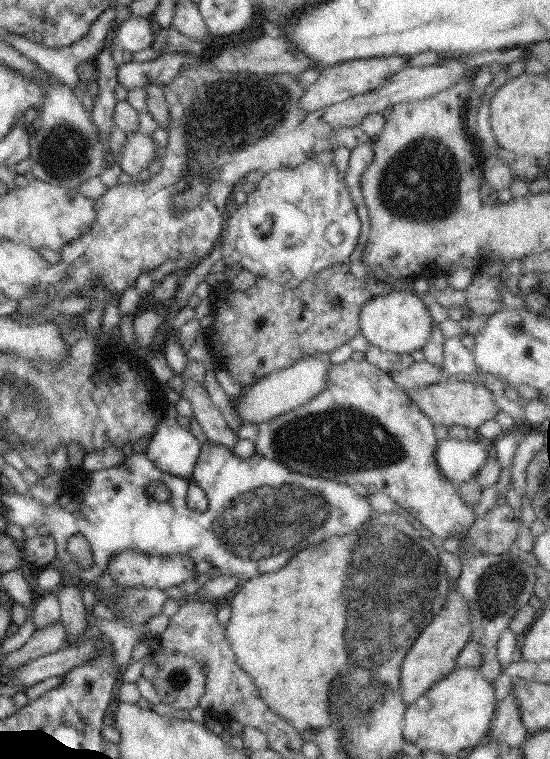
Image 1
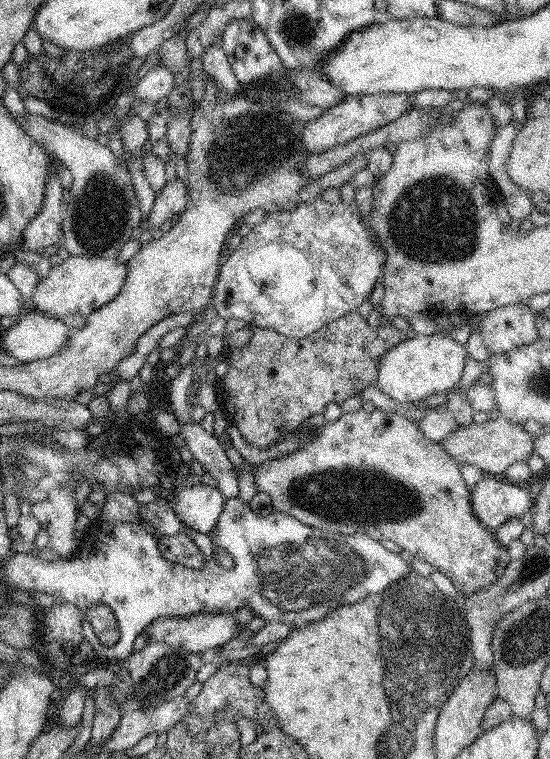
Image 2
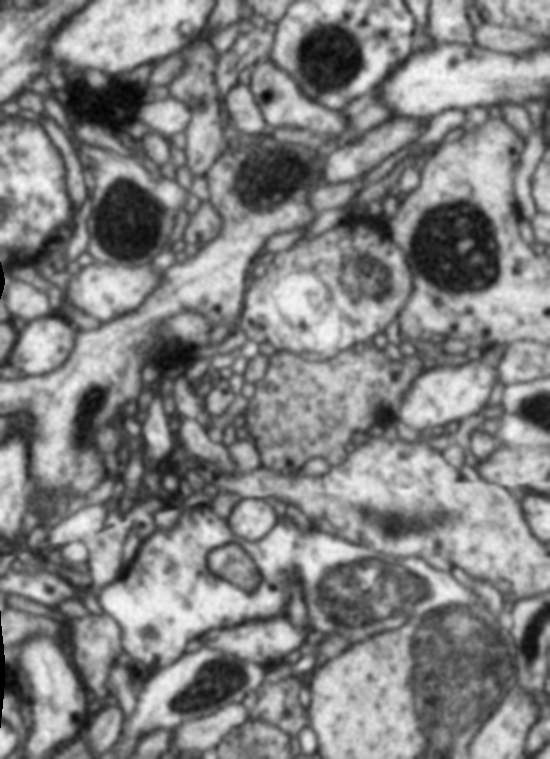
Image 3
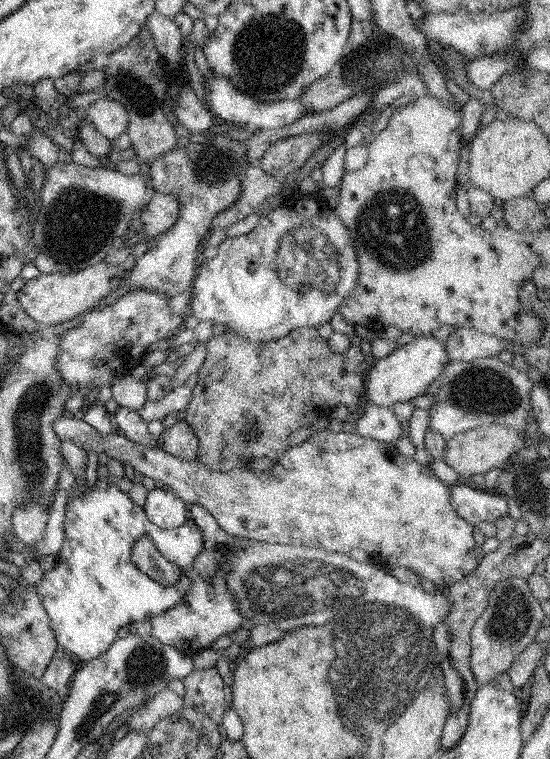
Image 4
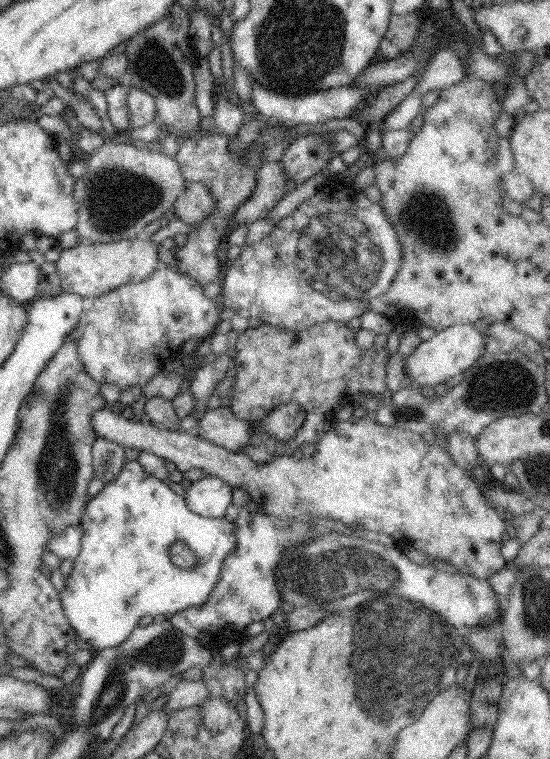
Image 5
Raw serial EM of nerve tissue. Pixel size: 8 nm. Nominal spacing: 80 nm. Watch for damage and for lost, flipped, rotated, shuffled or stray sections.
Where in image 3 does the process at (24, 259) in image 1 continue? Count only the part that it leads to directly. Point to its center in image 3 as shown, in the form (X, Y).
(45, 344)

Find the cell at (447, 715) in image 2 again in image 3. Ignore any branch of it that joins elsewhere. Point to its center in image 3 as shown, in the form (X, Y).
(499, 744)

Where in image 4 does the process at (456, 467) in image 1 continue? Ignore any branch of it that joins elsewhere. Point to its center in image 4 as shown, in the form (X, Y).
(476, 507)

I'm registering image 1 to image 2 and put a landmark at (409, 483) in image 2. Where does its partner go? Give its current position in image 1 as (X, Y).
(389, 430)

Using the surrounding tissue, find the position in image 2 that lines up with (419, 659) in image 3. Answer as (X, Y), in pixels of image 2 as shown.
(379, 638)

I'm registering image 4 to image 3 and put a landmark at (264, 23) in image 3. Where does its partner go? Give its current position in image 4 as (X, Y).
(205, 18)

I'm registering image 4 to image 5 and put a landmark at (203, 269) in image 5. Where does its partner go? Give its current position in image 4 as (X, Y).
(177, 275)

